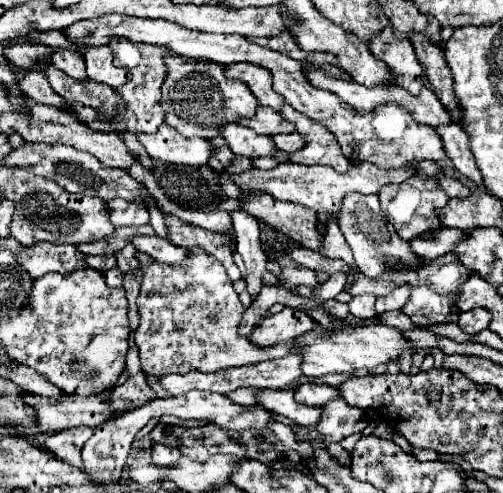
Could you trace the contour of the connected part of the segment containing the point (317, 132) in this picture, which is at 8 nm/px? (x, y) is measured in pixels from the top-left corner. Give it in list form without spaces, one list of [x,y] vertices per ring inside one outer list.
[[[284,105],[284,113],[280,115],[284,115],[284,119],[288,119],[290,123],[296,123],[296,131],[306,137],[306,147],[290,155],[292,163],[330,165],[340,173],[348,171],[348,167],[352,165],[350,159],[344,159],[340,145],[324,125],[308,119],[306,115],[300,115],[298,111],[292,111],[292,107],[288,105]]]

